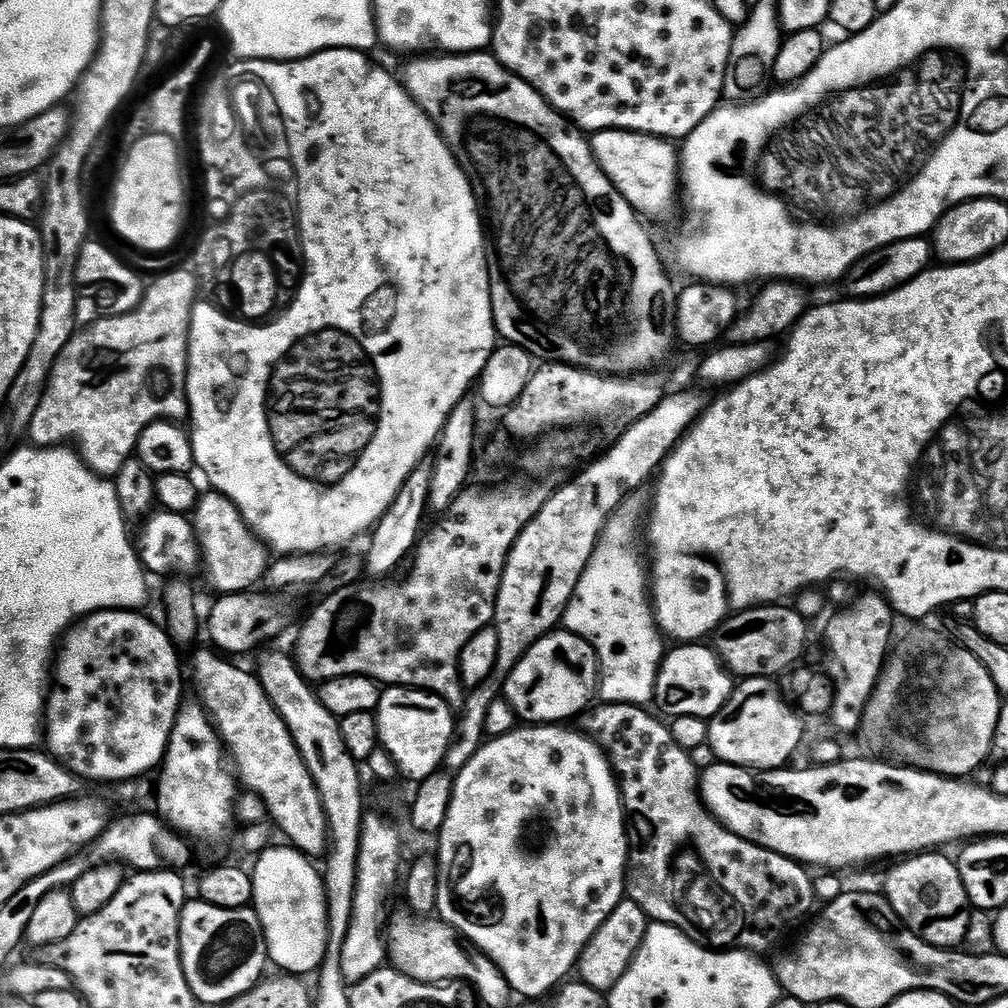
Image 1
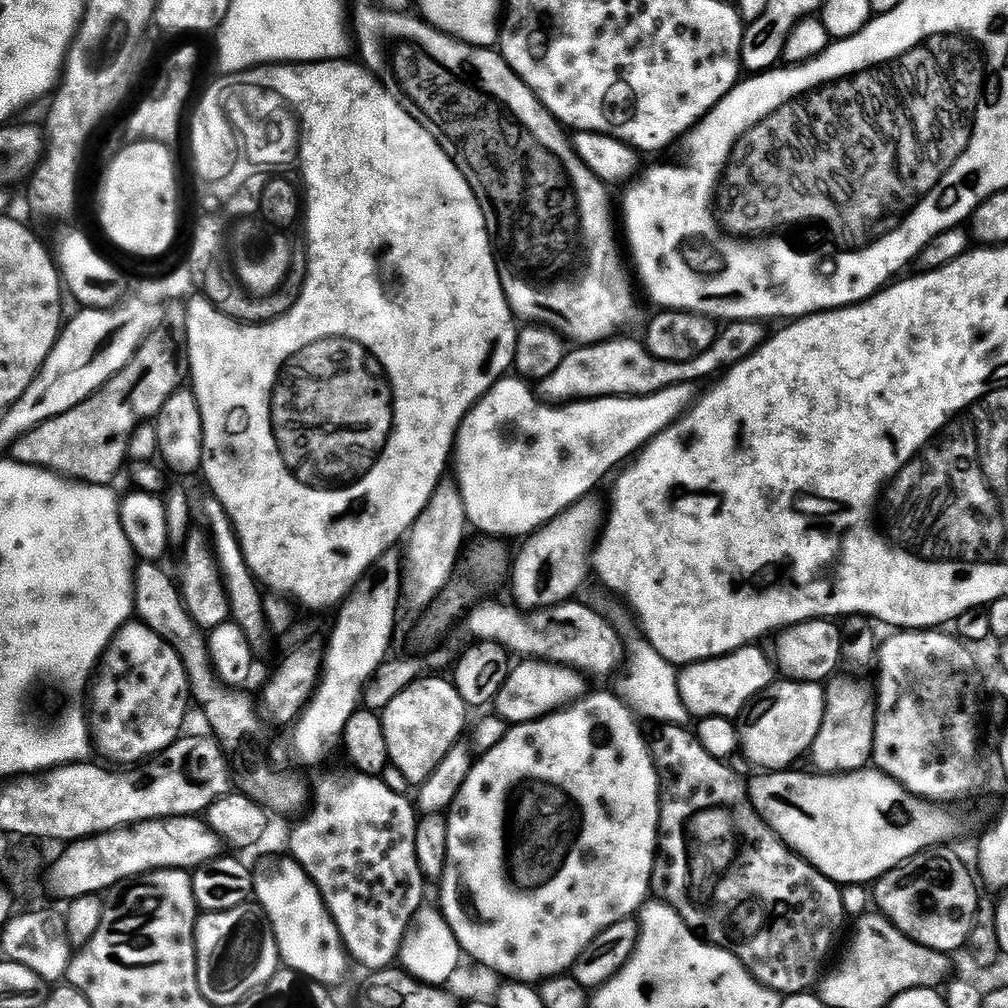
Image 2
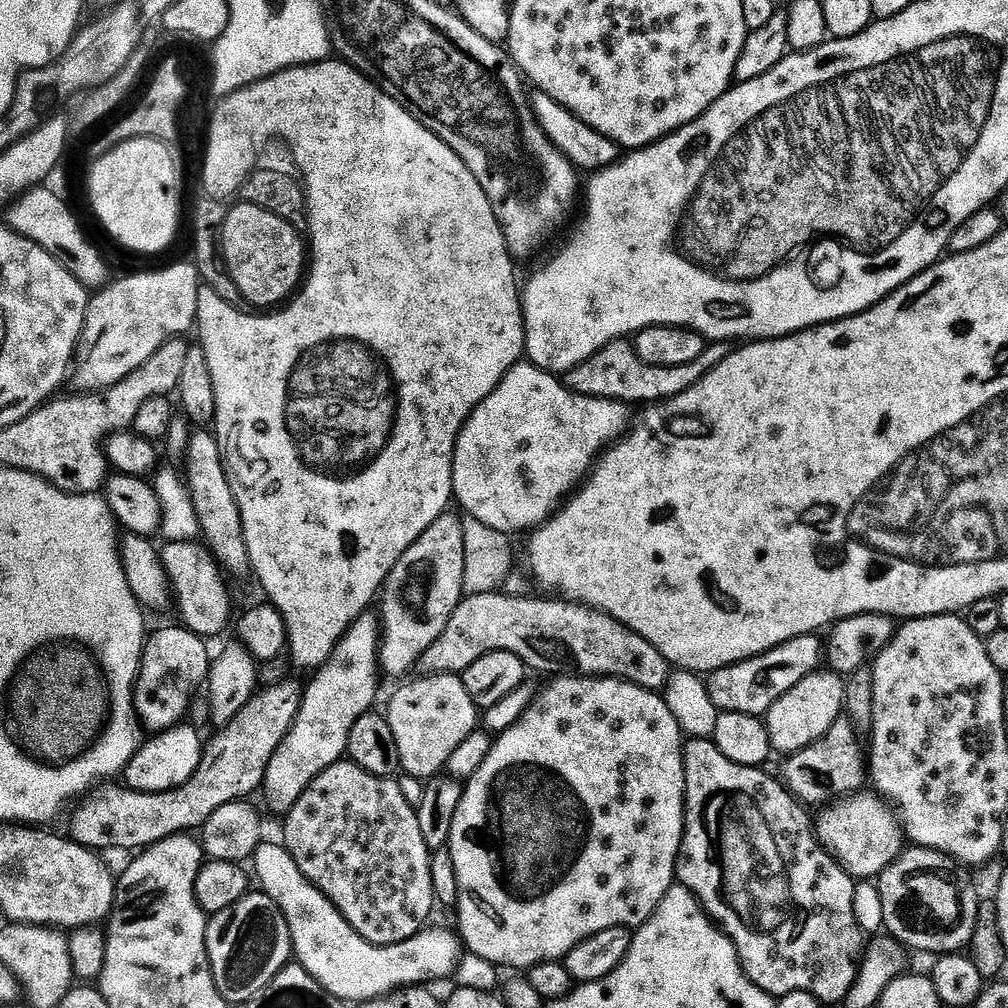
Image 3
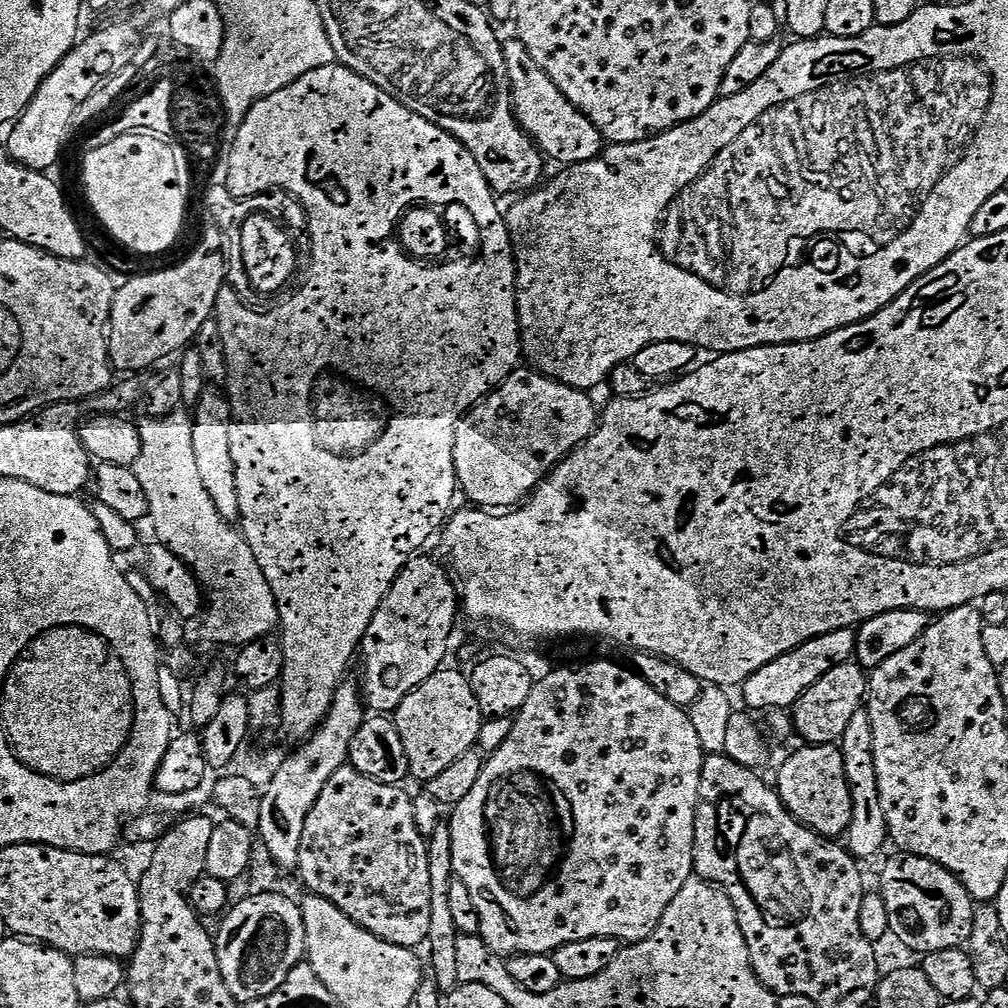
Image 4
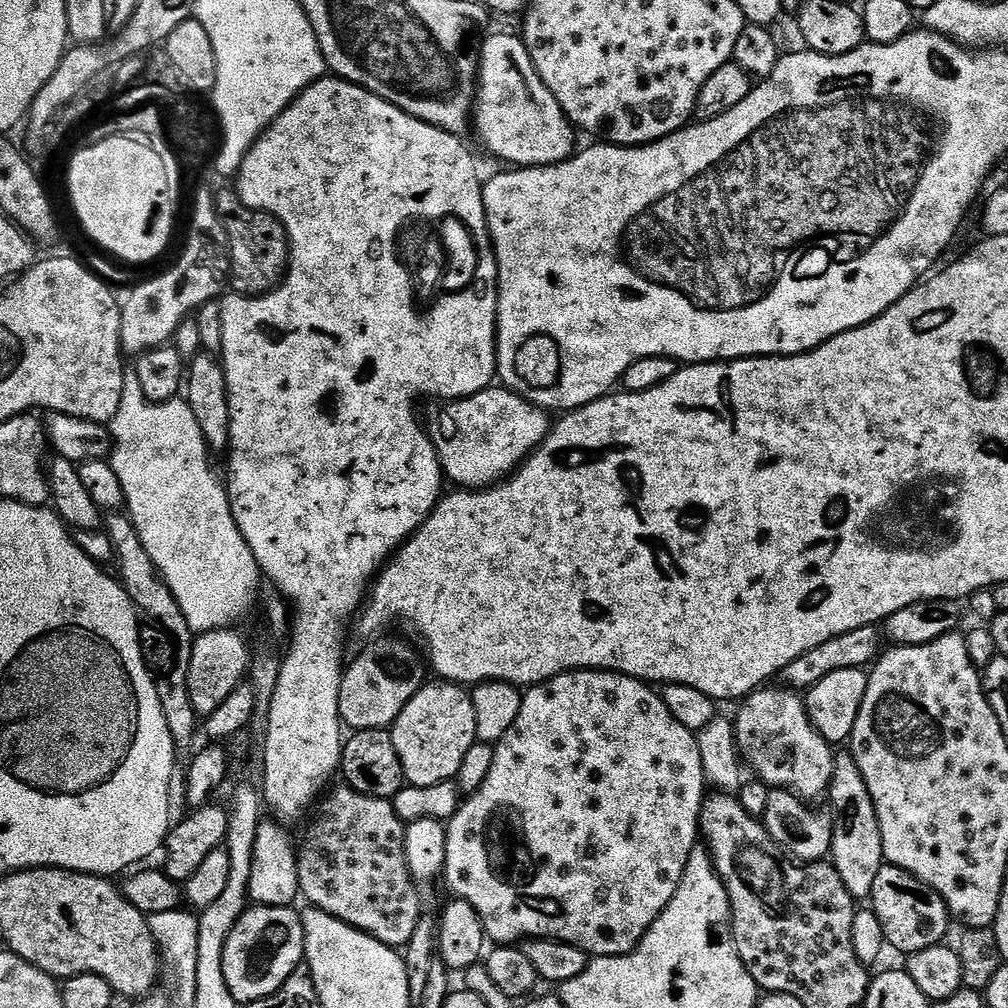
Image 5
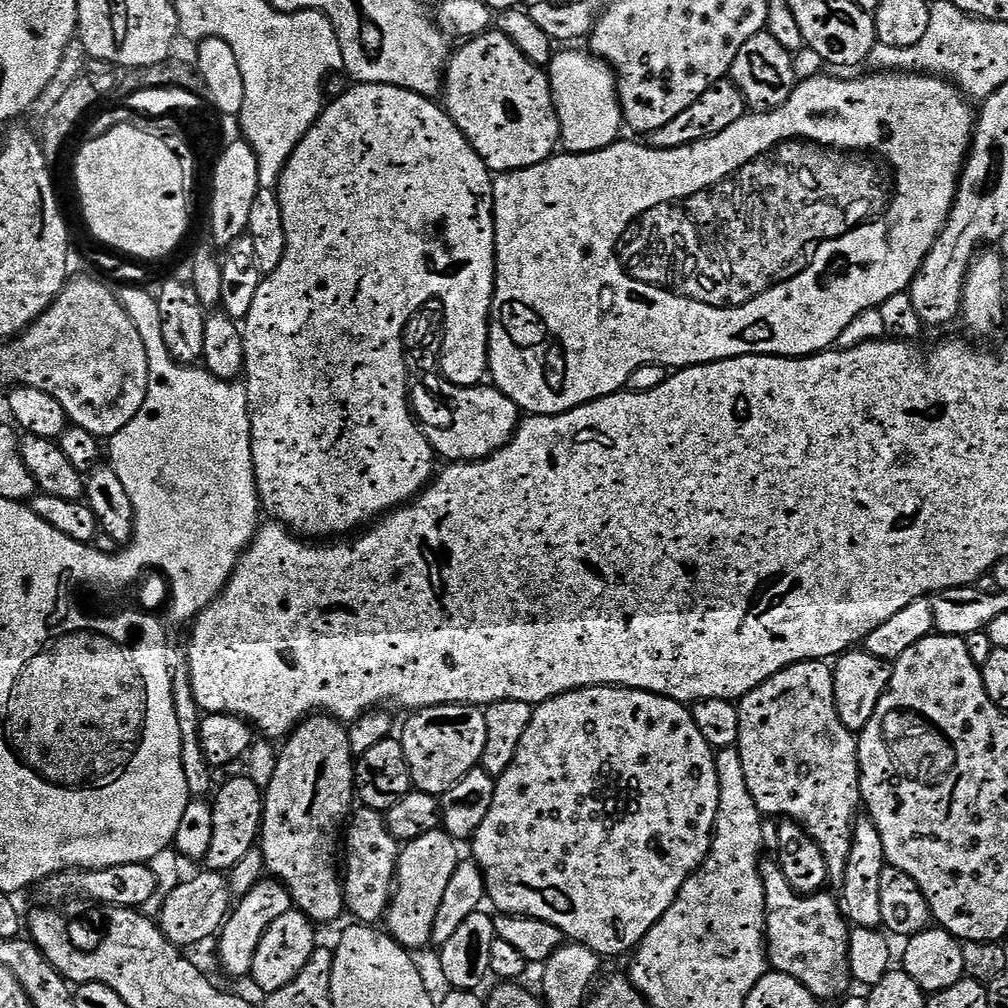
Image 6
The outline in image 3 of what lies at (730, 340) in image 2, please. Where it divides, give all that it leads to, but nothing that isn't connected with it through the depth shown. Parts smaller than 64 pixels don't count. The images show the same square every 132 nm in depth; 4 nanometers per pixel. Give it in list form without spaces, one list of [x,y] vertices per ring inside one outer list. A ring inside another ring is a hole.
[[[712,342],[705,347],[702,354],[698,354],[698,358],[694,358],[694,362],[686,362],[686,366],[650,366],[646,362],[638,362],[638,374],[636,372],[634,374],[632,372],[630,374],[610,372],[614,366],[608,358],[606,360],[595,360],[593,356],[590,356],[580,365],[588,366],[590,362],[594,362],[594,397],[597,399],[618,400],[620,403],[629,406],[635,406],[635,404],[652,406],[657,402],[672,400],[678,394],[690,390],[690,386],[698,383],[708,372],[714,371],[733,350],[731,343]],[[600,388],[602,388],[602,392],[598,393]]]

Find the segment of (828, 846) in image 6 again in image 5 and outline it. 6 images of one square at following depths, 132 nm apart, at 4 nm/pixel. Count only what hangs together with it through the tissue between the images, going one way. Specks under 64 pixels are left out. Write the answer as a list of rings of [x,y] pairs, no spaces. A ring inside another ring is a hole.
[[[784,686],[772,687],[761,687],[739,705],[740,713],[734,716],[736,747],[747,767],[749,764],[766,783],[772,784],[768,786],[776,790],[794,792],[801,800],[816,802],[819,796],[823,797],[827,793],[828,786],[832,783],[836,752],[827,738],[813,726],[812,719],[808,717],[805,697],[799,691],[789,690]]]

